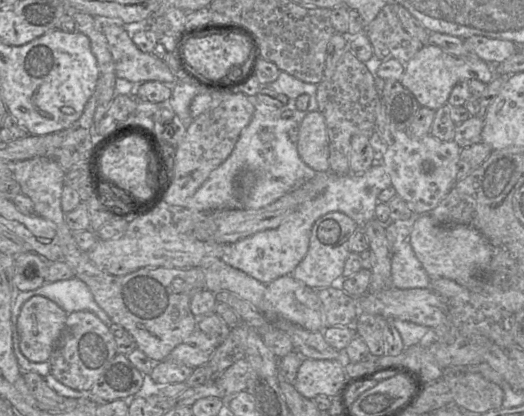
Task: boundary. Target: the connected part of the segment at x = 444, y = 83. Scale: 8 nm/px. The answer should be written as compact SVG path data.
M429 43L424 45L405 64L404 73L400 82L414 95L421 107L438 110L448 102L453 87L458 83L470 79L477 79L488 84L496 75L492 66L477 56L457 57Z

